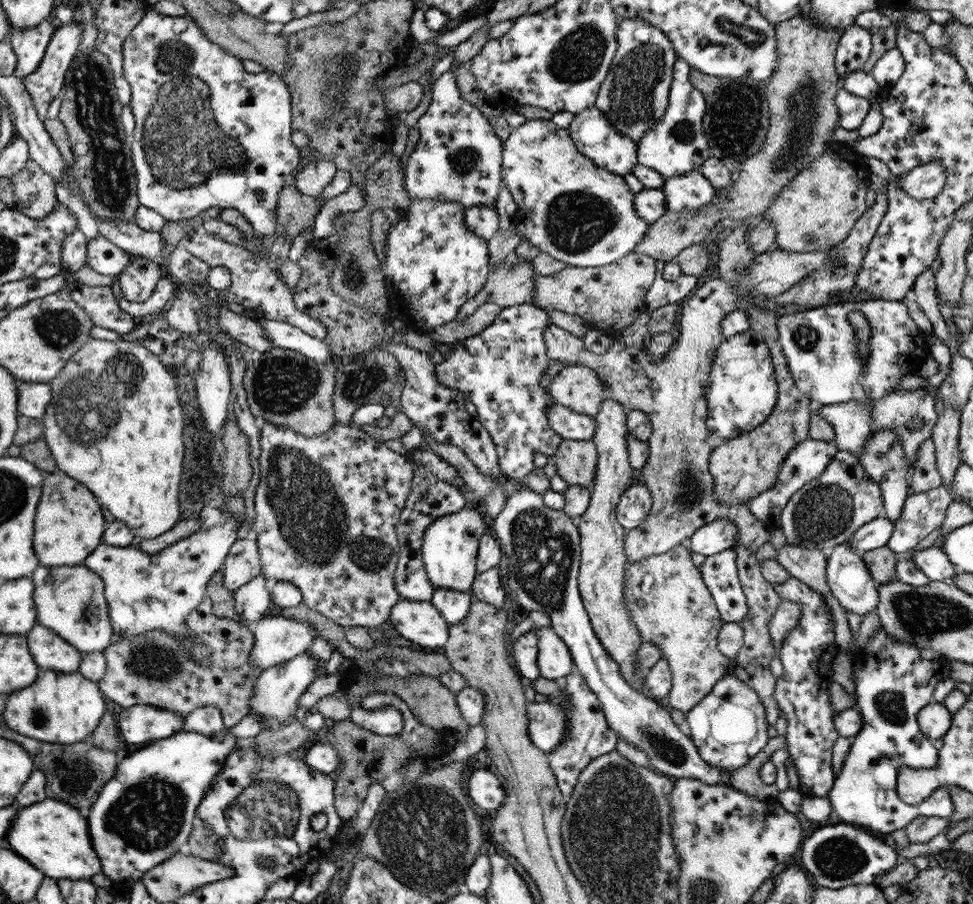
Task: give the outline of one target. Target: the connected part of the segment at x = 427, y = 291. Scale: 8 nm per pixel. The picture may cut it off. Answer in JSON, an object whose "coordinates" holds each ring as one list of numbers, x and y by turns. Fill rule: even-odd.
{"coordinates":[[412,197,408,212,399,212,402,217,390,226,384,241,385,287,394,310,400,312,403,326,408,330,429,333,429,330,456,319,460,307,484,287,490,269,488,241,467,228,465,210,460,203]]}

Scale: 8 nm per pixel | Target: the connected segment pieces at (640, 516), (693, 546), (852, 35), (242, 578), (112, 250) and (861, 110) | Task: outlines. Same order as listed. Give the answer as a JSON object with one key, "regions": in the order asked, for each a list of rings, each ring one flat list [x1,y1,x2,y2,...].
{"regions":[[[630,485,622,494,617,507,618,522,627,530,644,522,652,509,653,499,645,485]],[[720,518,698,528,687,540,686,545,696,554,702,554,705,557,714,556,732,548,739,536,740,530,733,519]],[[856,24,843,31,836,49,836,72,840,80,850,72,861,70,872,50,872,36,869,30]],[[256,537,237,540,228,553,222,572,226,577,227,587,236,592,236,589,261,575]],[[98,234,92,242,87,243,87,264,100,274,120,276,132,257,134,254,118,248,102,234]],[[840,89,836,96,839,112,839,126,846,130,857,130,870,111,871,101]]]}

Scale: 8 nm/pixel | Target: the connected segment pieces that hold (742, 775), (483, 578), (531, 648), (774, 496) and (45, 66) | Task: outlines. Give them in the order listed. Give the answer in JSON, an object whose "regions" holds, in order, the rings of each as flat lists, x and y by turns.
{"regions":[[[776,736,769,739,766,746,746,765,745,771,736,771,732,775,732,784,736,790,756,796,758,800,776,800,781,791,774,785,764,784,760,779,760,766,770,761,770,756,779,748,786,747,786,736]],[[503,565,486,570,478,575,472,582,470,592,472,600,484,601,494,607,504,606]],[[529,631,520,635,510,646,510,657,522,679,528,684,540,677,537,664,538,635]],[[808,438,796,444,786,456,783,465,780,466,774,485,747,503,750,512,765,525,768,530,772,531,776,528,781,528,780,517,782,509,788,505,790,498,808,484,808,482,822,475,838,452,835,442]],[[70,22,68,24,59,25,57,23,55,34,52,35,52,40,48,43,48,50,44,55,43,62,40,63,38,70,34,71,32,75,24,77,23,86,32,98,32,104,36,108,38,118,45,120,48,106,54,98,58,97,64,91,65,77,67,76,70,64,76,59,79,53,78,45,83,36,84,25,82,22]]]}

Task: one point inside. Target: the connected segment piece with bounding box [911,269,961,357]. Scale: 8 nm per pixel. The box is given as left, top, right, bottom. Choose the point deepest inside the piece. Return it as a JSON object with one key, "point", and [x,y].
{"point":[923,292]}

